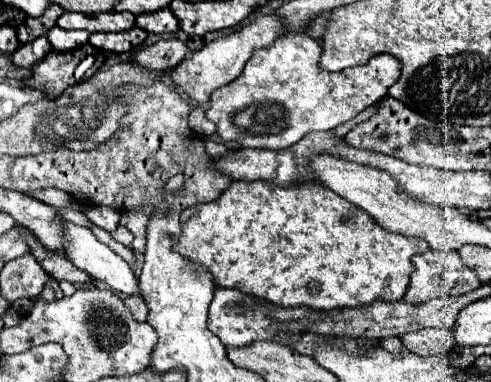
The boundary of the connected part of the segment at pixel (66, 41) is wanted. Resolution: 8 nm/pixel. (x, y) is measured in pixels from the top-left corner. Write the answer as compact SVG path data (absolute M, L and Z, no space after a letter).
M58 25L48 31L48 41L52 43L52 47L56 51L78 49L80 45L88 43L88 37L90 37L90 33L86 33L86 31L66 31L66 29L60 29Z

